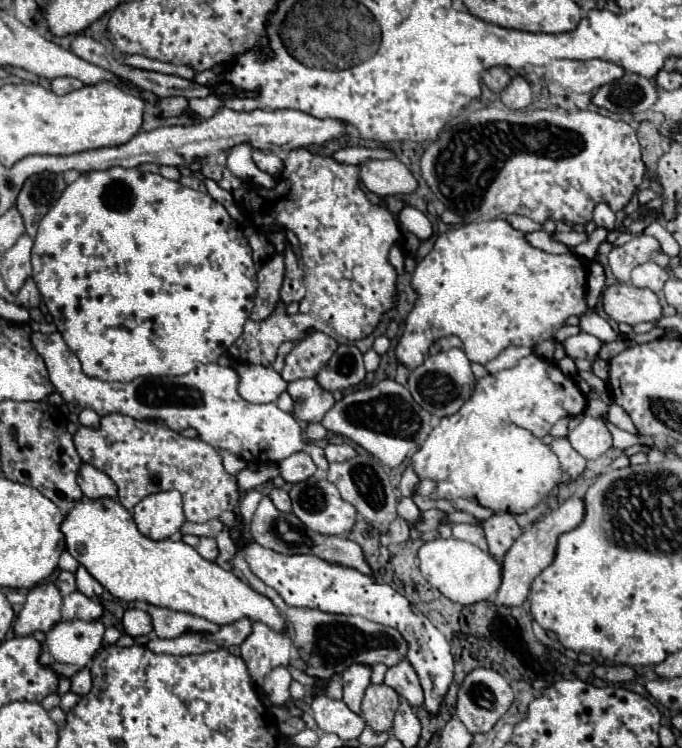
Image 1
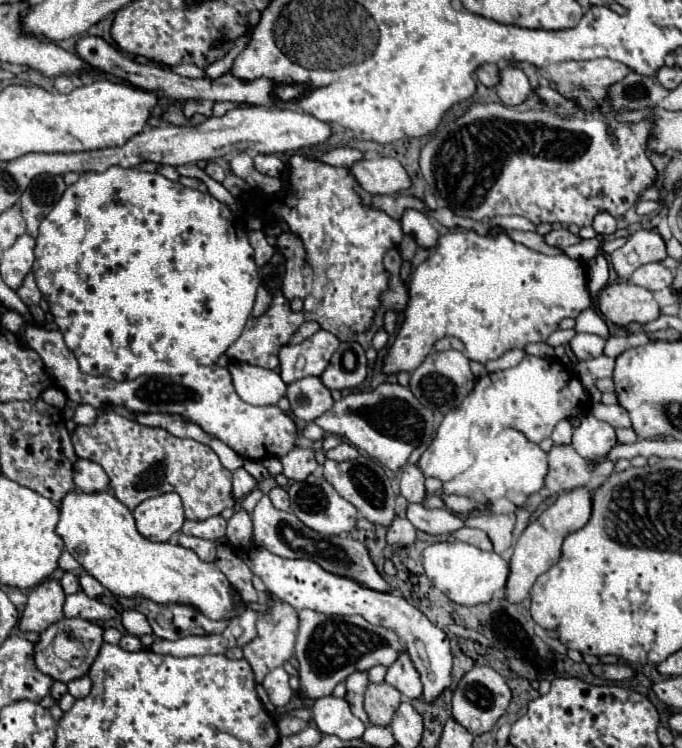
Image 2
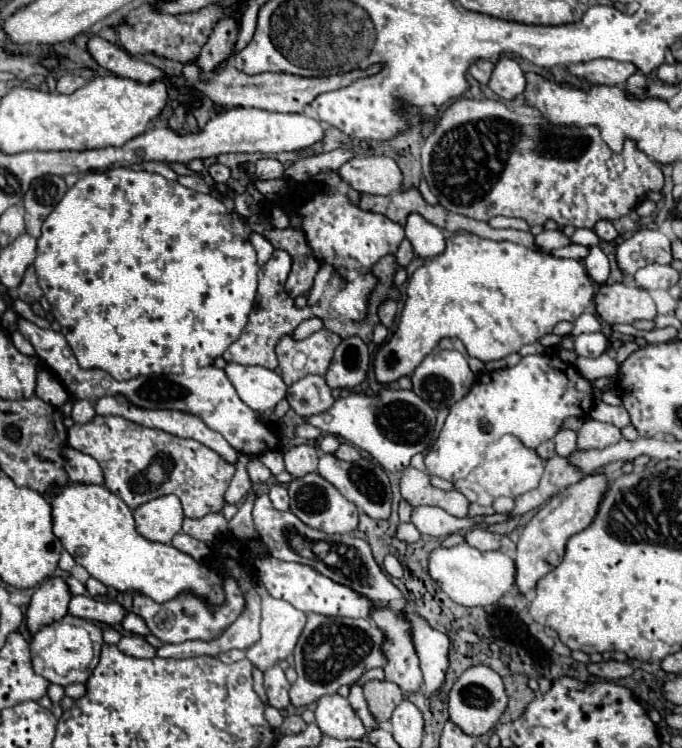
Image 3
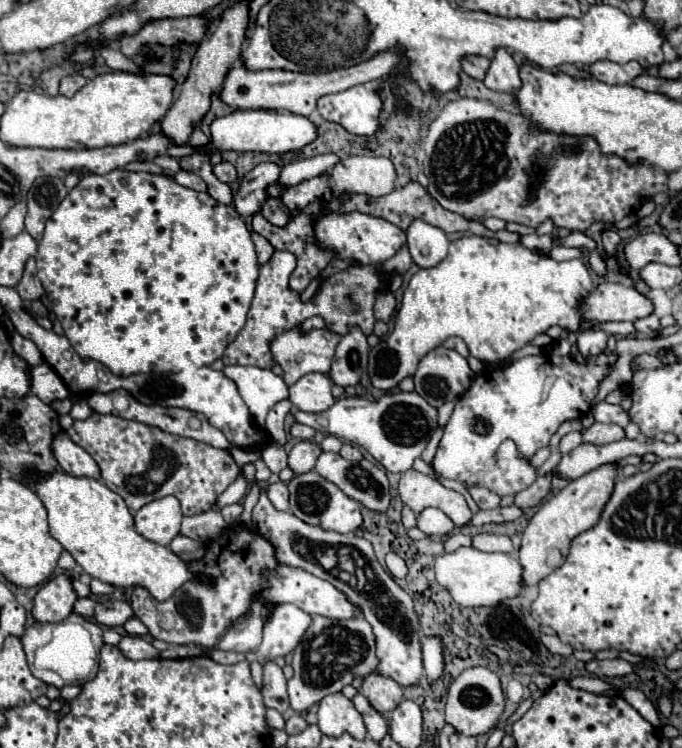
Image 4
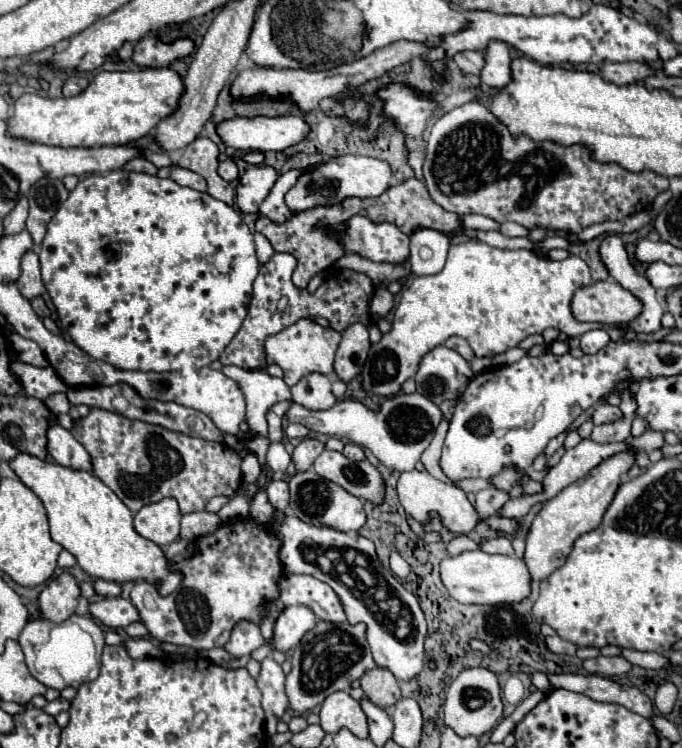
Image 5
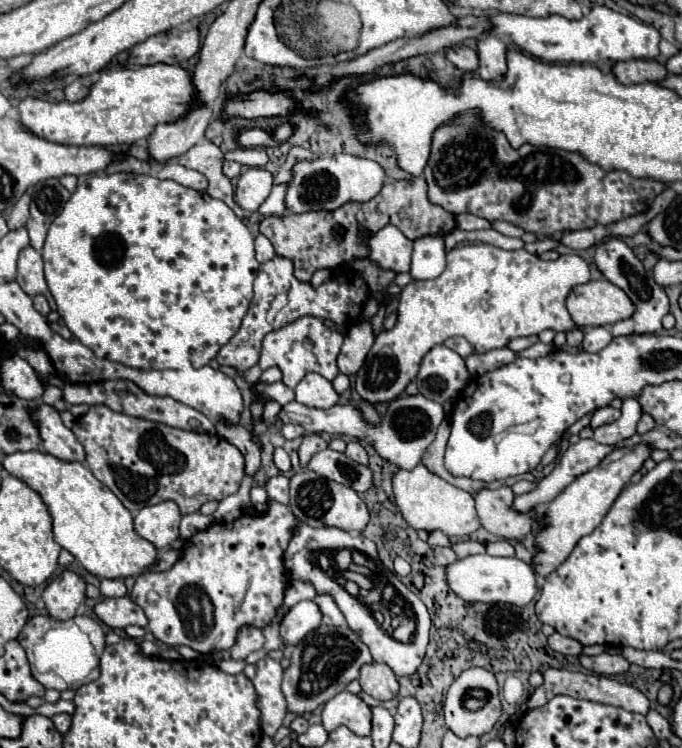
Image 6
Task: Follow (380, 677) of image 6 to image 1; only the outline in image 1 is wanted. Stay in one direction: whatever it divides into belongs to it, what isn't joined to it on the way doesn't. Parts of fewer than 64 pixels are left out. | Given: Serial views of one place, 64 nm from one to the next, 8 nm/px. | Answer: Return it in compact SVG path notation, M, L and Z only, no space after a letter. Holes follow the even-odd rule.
M370 684L362 700L362 718L374 732L388 732L398 704L400 696L390 686Z

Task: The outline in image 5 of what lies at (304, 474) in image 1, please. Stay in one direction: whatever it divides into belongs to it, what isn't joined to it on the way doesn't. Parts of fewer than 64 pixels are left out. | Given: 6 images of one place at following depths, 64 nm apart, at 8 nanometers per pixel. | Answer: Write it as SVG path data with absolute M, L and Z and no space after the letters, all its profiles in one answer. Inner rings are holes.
M304 438L292 452L292 462L298 472L306 472L312 468L314 460L324 452L324 444L316 438Z

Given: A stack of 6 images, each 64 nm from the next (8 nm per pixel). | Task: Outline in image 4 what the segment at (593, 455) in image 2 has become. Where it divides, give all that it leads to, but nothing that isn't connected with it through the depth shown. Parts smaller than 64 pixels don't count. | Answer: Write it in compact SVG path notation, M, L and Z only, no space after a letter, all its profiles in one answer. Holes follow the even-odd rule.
M594 422L590 428L582 430L582 440L586 444L594 444L594 446L604 446L616 440L624 438L624 430L618 424L600 424Z

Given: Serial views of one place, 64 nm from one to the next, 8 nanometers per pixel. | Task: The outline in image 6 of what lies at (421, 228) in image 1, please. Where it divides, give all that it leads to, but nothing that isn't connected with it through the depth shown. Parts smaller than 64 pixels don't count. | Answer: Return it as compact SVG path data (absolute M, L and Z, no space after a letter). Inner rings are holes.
M422 236L414 240L410 274L414 280L438 278L446 268L446 248L442 236Z

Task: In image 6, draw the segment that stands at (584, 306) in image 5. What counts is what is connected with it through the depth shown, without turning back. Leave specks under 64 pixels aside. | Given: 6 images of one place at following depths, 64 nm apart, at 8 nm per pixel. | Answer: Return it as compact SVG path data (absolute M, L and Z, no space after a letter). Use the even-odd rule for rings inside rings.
M590 280L576 286L566 306L578 326L610 326L634 314L630 296L608 280Z

